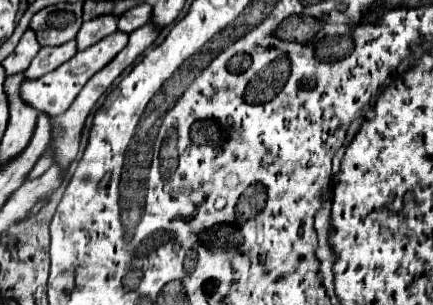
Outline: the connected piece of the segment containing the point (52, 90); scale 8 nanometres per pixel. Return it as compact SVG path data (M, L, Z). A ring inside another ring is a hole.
M120 30L112 32L110 36L102 38L102 40L96 42L94 46L90 46L90 48L78 52L76 56L72 56L68 62L64 62L64 64L62 64L60 68L56 68L54 72L46 74L46 76L42 76L42 78L36 78L36 80L26 80L26 82L22 84L22 88L20 88L22 100L26 100L26 104L30 104L32 108L36 108L36 110L40 110L40 112L46 112L46 114L50 114L50 116L60 116L60 114L64 114L64 112L70 108L70 104L74 102L74 98L80 94L82 86L84 86L98 70L102 70L126 44L128 44L128 34L126 34L126 32L120 32Z

